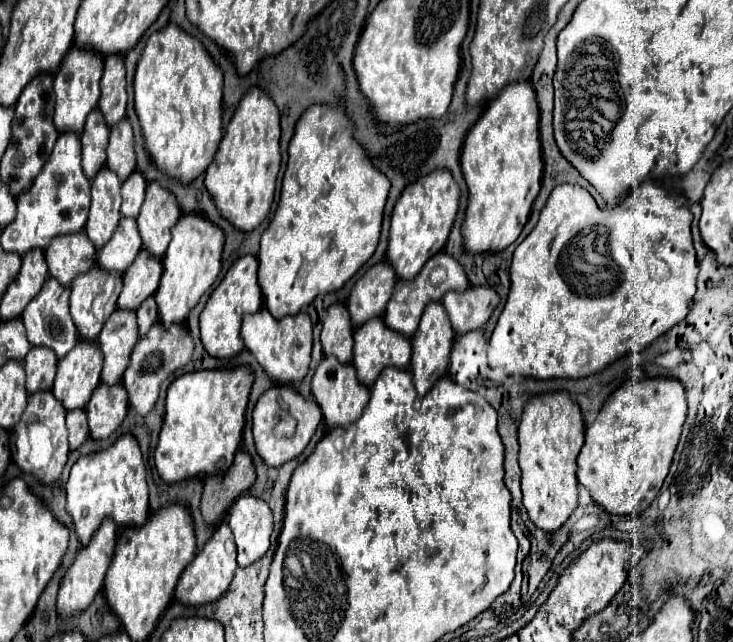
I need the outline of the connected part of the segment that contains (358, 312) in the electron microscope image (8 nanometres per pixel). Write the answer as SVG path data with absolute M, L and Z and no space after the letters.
M379 262L371 266L355 284L347 308L353 326L361 326L367 318L383 316L385 306L391 298L395 286L395 270L389 262Z

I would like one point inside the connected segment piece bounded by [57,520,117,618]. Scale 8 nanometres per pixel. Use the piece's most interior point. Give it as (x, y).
(84, 579)

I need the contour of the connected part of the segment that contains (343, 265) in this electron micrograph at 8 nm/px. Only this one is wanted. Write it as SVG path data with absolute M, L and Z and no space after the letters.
M311 106L295 126L289 142L289 160L283 176L279 208L261 236L259 250L259 286L267 310L279 320L309 306L321 292L335 292L371 258L377 248L383 206L389 192L389 178L379 172L365 154L365 148L353 140L351 124L341 108Z

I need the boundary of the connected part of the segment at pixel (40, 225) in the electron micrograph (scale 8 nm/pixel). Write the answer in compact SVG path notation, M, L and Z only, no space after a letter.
M59 134L53 154L49 158L49 162L43 166L43 170L39 172L39 176L35 178L31 190L19 194L17 198L17 218L3 228L3 236L1 236L1 246L5 252L15 252L19 256L23 256L25 252L33 250L33 248L41 248L45 250L49 246L49 242L55 236L63 236L63 234L73 234L75 230L83 230L85 222L87 222L87 210L89 210L89 202L91 202L91 182L87 180L87 176L81 170L81 144L79 144L79 136L77 134Z

